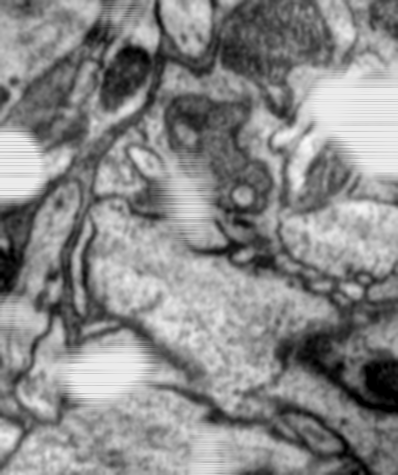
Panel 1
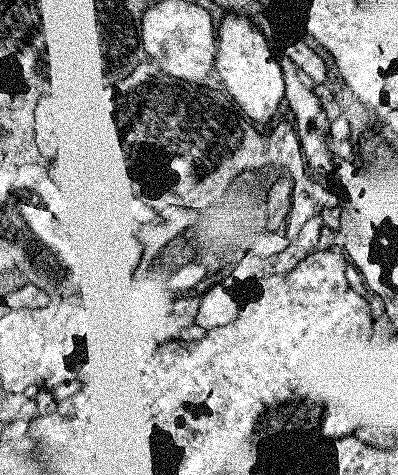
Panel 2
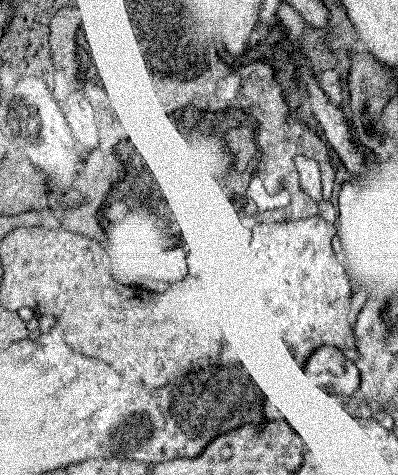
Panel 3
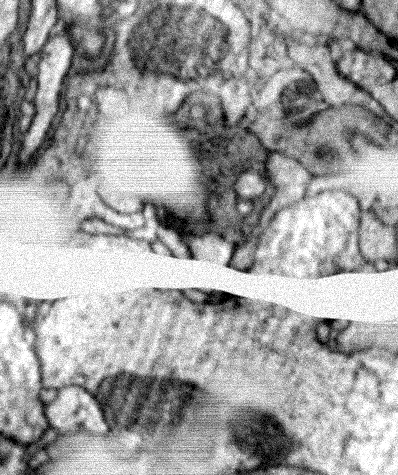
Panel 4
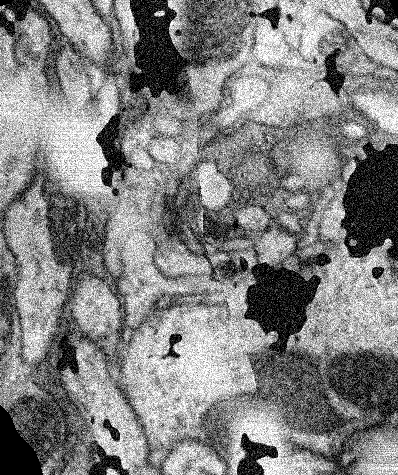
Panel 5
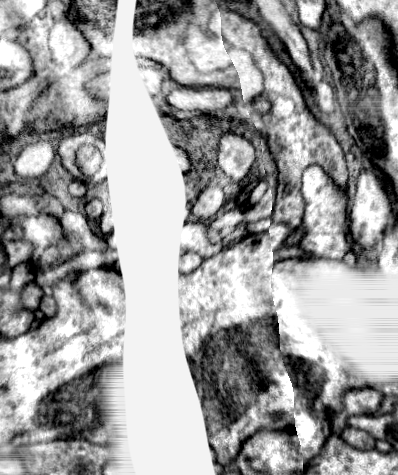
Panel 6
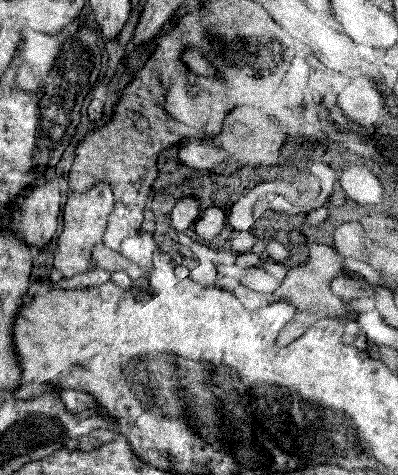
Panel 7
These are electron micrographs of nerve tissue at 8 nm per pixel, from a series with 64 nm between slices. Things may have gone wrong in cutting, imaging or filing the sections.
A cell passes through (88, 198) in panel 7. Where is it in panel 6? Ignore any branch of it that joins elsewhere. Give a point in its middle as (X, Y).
(323, 218)

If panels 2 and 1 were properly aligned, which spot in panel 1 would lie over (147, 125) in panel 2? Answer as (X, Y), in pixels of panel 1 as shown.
(297, 30)

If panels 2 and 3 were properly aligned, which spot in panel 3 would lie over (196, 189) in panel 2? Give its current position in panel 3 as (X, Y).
(113, 133)

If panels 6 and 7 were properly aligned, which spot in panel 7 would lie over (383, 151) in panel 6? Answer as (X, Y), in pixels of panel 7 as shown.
(31, 172)

